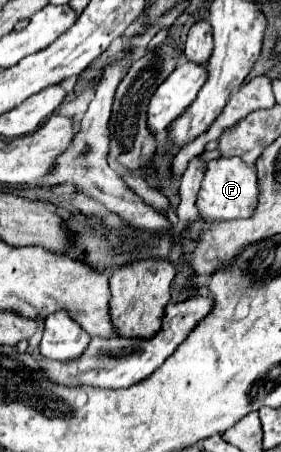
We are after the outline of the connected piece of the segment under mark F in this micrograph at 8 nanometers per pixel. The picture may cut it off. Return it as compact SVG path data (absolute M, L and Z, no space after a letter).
M221 157L207 163L195 205L203 219L211 219L211 221L243 219L251 215L251 211L255 211L257 195L259 195L259 185L257 185L255 169L243 163L243 159L239 157Z

